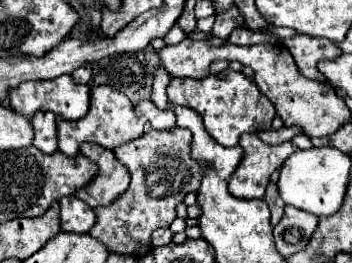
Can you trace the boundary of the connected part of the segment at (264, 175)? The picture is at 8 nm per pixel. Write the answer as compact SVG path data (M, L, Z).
M244 134L240 138L240 146L244 150L244 158L230 180L230 192L236 198L246 200L264 198L266 184L270 182L272 172L278 170L290 154L300 150L292 142L284 142L278 146L264 144L258 134Z

